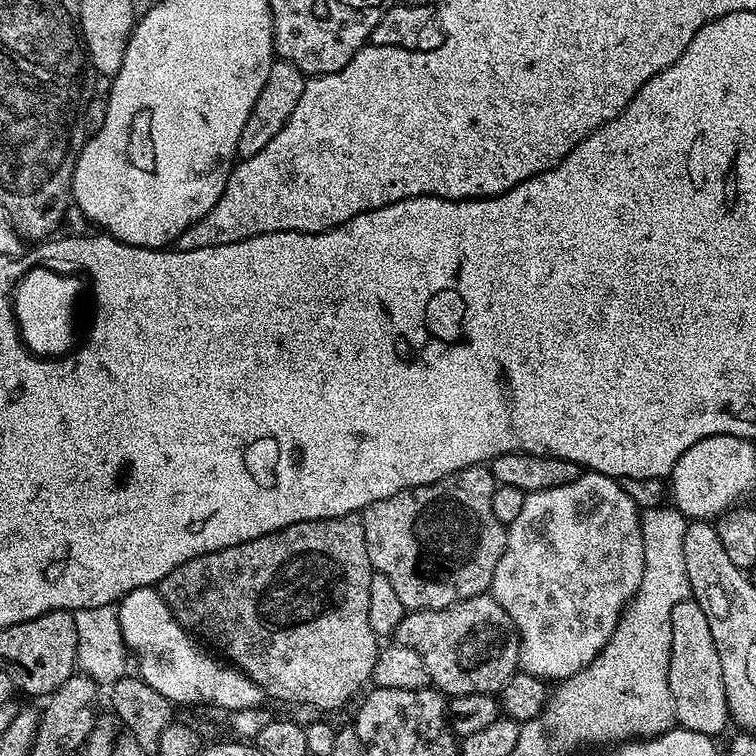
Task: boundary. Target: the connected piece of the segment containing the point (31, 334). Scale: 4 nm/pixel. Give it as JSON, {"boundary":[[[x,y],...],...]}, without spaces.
{"boundary":[[[37,266],[25,273],[14,293],[13,312],[21,339],[28,351],[41,358],[58,358],[67,355],[75,345],[76,306],[82,284],[74,276],[60,274],[48,268],[51,267]]]}

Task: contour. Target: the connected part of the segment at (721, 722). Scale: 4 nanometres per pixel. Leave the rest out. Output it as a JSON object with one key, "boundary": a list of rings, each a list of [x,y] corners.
{"boundary":[[[683,600],[674,606],[674,610],[670,610],[670,634],[672,653],[668,681],[670,694],[674,698],[677,725],[698,734],[719,737],[719,732],[730,724],[726,690],[722,682],[722,662],[718,662],[718,650],[710,634],[710,625],[706,623],[706,614],[702,614],[702,606],[698,606],[696,600]]]}

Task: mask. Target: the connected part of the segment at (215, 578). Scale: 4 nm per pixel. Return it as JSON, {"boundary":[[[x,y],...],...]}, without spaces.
{"boundary":[[[353,514],[329,520],[298,522],[277,532],[262,534],[262,538],[254,538],[250,542],[226,546],[222,550],[214,550],[210,554],[190,558],[190,562],[182,562],[182,566],[170,570],[170,574],[166,574],[166,578],[160,580],[158,591],[166,606],[170,606],[176,621],[186,631],[191,632],[201,641],[207,642],[227,663],[245,672],[271,699],[273,696],[274,699],[285,700],[288,704],[313,704],[316,708],[340,708],[364,683],[367,685],[372,679],[378,651],[378,637],[374,634],[374,630],[370,630],[370,578],[373,571],[370,554],[366,550],[364,521],[359,515]]]}

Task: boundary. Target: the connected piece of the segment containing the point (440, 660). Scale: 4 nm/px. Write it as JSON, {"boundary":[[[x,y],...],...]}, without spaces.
{"boundary":[[[490,594],[459,600],[449,608],[438,610],[405,611],[394,633],[395,643],[418,650],[428,667],[428,679],[445,697],[466,694],[496,694],[520,668],[520,635],[516,633],[510,614],[498,606]]]}

